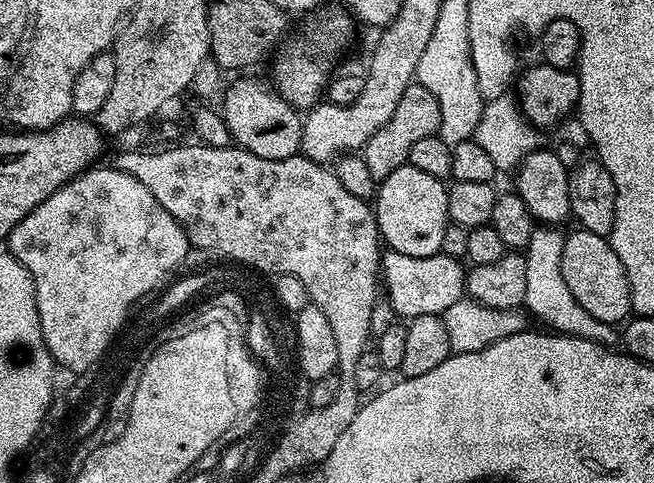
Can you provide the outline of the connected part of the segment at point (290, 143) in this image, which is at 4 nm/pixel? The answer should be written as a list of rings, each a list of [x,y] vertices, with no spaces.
[[[244,74],[236,79],[240,78],[229,88],[227,85],[222,92],[222,115],[233,141],[250,154],[258,154],[258,158],[281,160],[297,155],[304,129],[301,113],[276,95],[271,87],[263,88],[252,74]]]

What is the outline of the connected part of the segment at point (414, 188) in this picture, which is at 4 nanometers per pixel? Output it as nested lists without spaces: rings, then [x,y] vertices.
[[[409,163],[398,166],[394,174],[379,181],[374,197],[374,211],[381,241],[391,251],[410,258],[426,258],[440,252],[442,237],[446,235],[446,226],[450,222],[448,219],[448,189],[445,181],[434,178],[434,174],[425,174],[423,170],[418,170],[418,166]]]

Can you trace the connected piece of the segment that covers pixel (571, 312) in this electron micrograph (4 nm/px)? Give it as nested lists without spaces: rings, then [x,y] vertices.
[[[538,226],[534,234],[530,234],[530,242],[522,252],[526,258],[526,298],[523,307],[529,308],[544,323],[541,325],[547,326],[553,333],[577,336],[583,340],[598,342],[607,348],[616,348],[617,329],[586,314],[586,310],[582,310],[578,302],[574,302],[574,294],[570,294],[570,286],[566,286],[566,278],[562,278],[562,246],[565,233],[560,231],[556,226]]]

